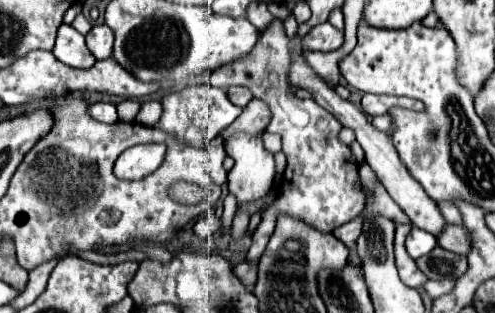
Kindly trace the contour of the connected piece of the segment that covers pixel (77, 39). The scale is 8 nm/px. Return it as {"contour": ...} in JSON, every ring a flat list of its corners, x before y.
{"contour":[[65,23,59,27,57,41,51,53,59,61,75,69,89,69,95,63,95,57,85,45,85,37,79,31,75,31,71,25,65,25]]}

